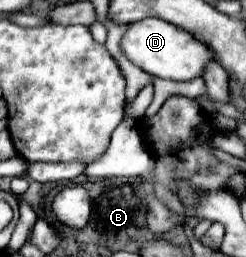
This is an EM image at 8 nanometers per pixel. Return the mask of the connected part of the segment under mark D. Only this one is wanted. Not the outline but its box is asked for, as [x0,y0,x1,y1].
[121,17,217,81]

